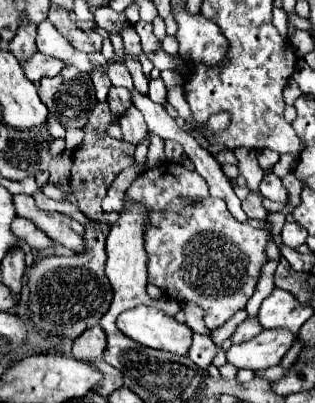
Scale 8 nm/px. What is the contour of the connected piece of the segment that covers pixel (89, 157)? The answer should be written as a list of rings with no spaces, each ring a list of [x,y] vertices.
[[[107,103],[98,104],[91,117],[89,117],[89,123],[87,123],[87,133],[85,133],[85,141],[75,149],[75,155],[73,155],[73,171],[71,171],[71,177],[73,177],[73,193],[81,205],[81,211],[89,217],[89,219],[105,219],[105,221],[113,221],[113,215],[107,215],[103,213],[101,209],[101,201],[103,197],[107,195],[107,189],[111,187],[113,179],[129,165],[133,165],[133,151],[135,147],[129,145],[129,141],[117,141],[117,139],[111,139],[105,129],[111,121],[115,121],[117,117],[113,117],[109,113],[109,107]]]

